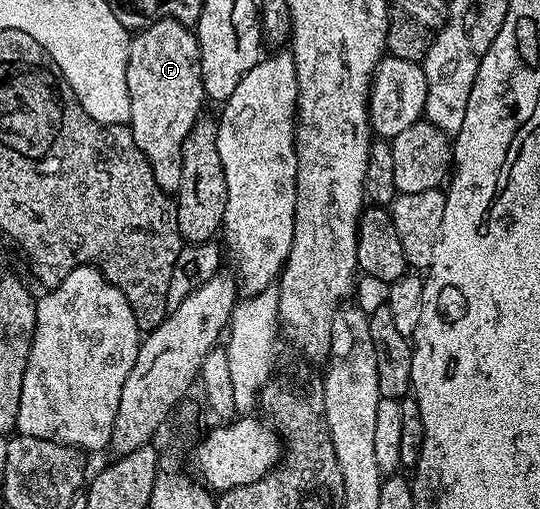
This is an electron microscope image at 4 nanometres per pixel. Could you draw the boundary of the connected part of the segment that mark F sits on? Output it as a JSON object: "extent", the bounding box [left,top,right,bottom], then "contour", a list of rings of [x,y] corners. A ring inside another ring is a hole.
{"extent":[125,21,205,190],"contour":[[[155,21],[131,37],[129,55],[131,57],[127,61],[125,79],[129,83],[131,100],[129,103],[131,134],[133,139],[137,139],[137,147],[141,147],[145,159],[149,159],[149,167],[153,167],[153,179],[157,179],[159,186],[165,190],[178,190],[183,170],[183,144],[193,123],[199,120],[204,112],[205,94],[199,66],[198,36],[179,21]]]}

